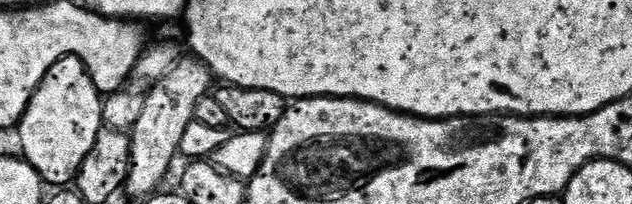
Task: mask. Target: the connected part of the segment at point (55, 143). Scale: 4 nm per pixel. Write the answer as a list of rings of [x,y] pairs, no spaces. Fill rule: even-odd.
[[[64,56],[64,60],[56,60],[56,64],[48,68],[44,80],[36,88],[24,112],[22,121],[16,127],[18,142],[22,145],[21,157],[42,177],[47,187],[66,188],[77,179],[80,168],[84,164],[84,156],[92,152],[92,144],[96,144],[96,136],[104,129],[102,124],[103,101],[103,95],[94,85],[88,68],[76,56]]]

